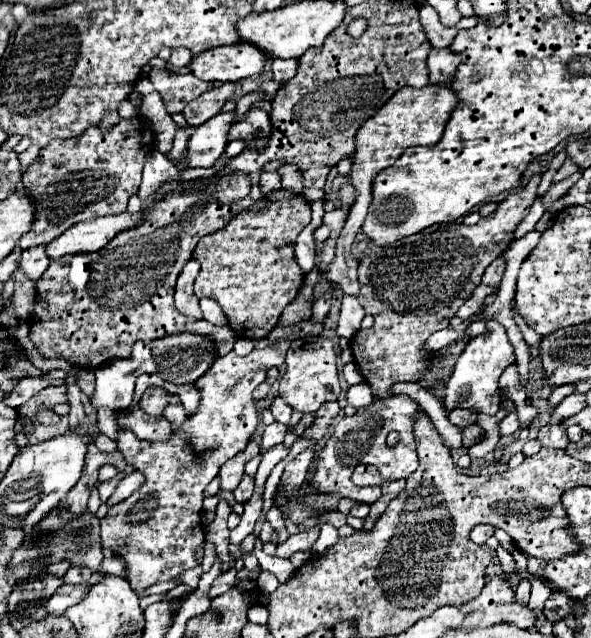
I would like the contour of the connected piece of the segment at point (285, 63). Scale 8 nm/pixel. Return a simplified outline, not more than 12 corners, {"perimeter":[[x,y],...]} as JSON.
{"perimeter":[[272,60],[272,74],[288,82],[296,74],[296,60]]}

